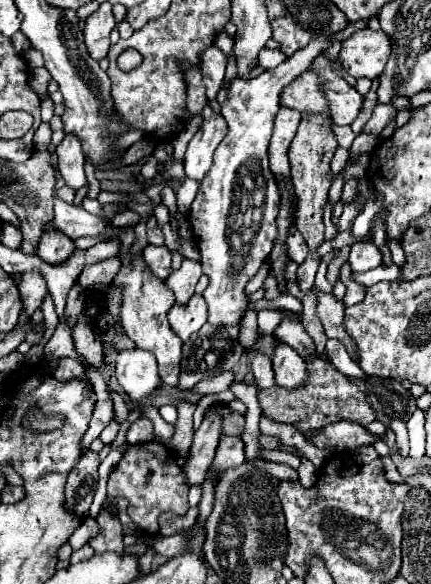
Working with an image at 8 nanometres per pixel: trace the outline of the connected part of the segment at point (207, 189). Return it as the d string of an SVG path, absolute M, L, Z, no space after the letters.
M317 38L317 40L309 42L309 46L305 50L299 50L297 54L293 54L291 58L287 58L283 64L279 64L273 70L265 70L263 74L259 74L251 80L235 78L235 82L231 84L231 90L229 90L229 100L221 106L221 116L227 120L229 132L227 132L225 140L215 150L213 170L209 170L209 174L201 180L197 196L191 204L191 214L189 214L189 220L193 226L193 236L195 236L199 254L201 254L203 274L209 276L209 286L205 288L203 296L209 306L207 322L213 326L233 326L241 320L241 316L249 304L249 296L245 294L245 286L257 274L261 262L269 258L271 246L275 242L275 218L277 218L281 198L279 198L279 190L275 184L275 176L269 170L267 148L269 148L269 140L273 134L273 120L281 108L281 92L289 82L293 82L305 70L309 70L311 62L329 46L331 46L329 38Z

